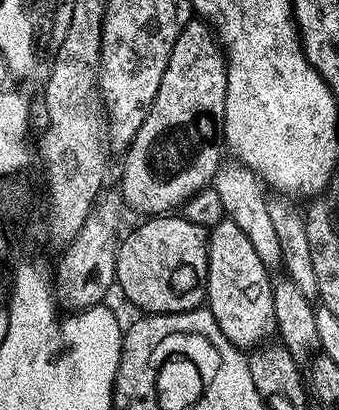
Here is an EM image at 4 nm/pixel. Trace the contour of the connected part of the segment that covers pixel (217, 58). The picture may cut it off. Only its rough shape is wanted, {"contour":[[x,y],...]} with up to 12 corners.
{"contour":[[181,29],[123,163],[140,216],[182,208],[221,162],[227,60]]}

